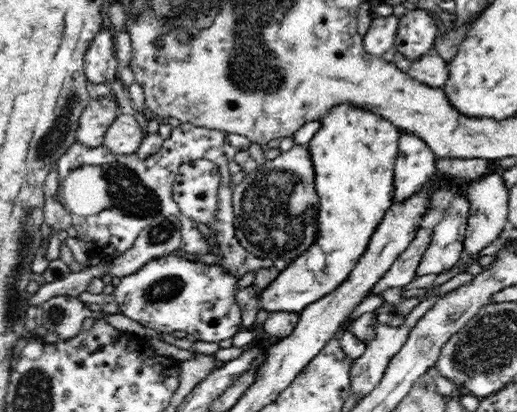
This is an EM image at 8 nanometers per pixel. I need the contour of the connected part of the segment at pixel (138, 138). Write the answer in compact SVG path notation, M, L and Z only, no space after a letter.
M121 113L105 132L102 145L105 145L111 154L132 155L139 149L144 134L142 120L135 115Z

